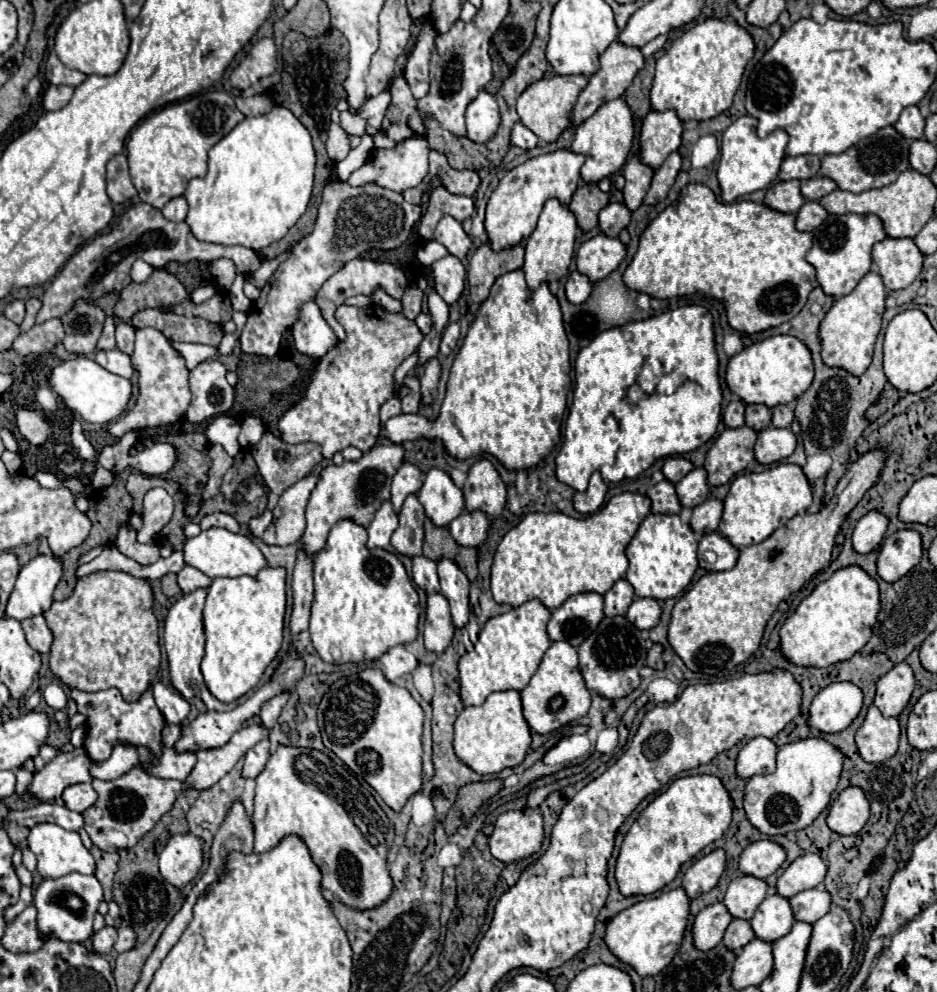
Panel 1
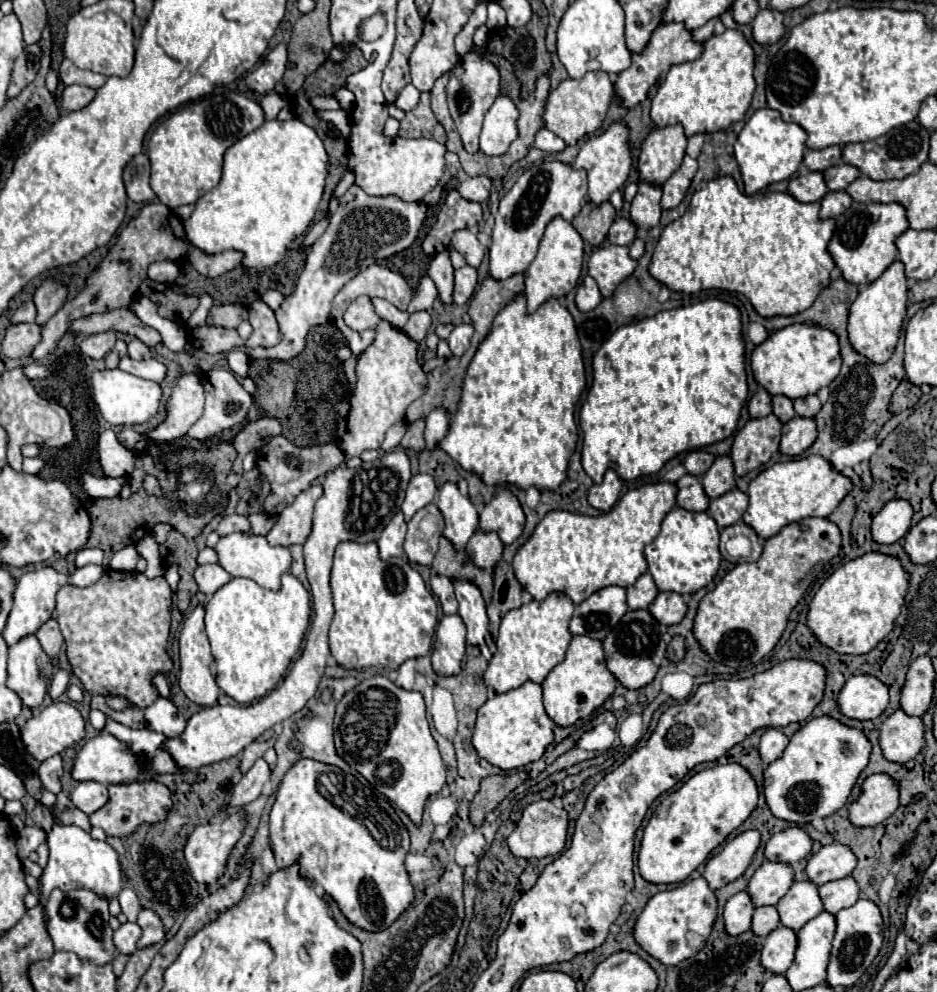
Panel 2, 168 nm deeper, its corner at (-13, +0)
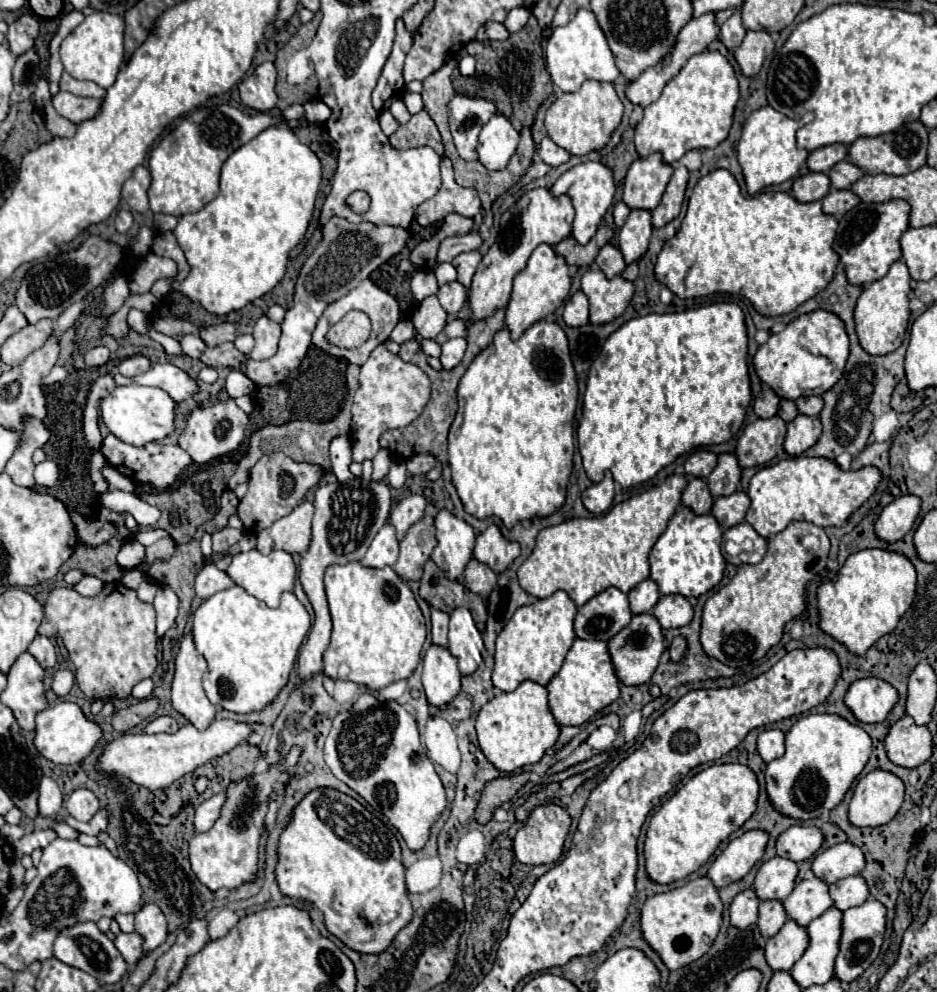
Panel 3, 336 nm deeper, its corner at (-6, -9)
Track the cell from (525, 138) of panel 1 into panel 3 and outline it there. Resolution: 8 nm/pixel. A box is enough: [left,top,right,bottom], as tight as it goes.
[538,137,570,167]

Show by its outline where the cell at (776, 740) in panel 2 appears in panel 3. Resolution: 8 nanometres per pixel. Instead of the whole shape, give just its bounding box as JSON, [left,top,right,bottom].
[758,729,784,763]

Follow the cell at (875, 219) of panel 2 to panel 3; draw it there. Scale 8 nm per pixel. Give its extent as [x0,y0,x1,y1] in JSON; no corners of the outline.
[832,199,908,285]

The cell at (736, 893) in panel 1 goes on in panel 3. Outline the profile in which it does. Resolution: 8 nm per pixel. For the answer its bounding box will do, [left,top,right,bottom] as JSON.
[752,857,798,901]

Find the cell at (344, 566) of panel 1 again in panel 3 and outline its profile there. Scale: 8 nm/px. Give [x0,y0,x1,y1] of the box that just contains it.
[324,561,428,691]

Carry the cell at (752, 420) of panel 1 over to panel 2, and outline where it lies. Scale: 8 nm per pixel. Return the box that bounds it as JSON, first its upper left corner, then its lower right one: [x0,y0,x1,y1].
[773,396,795,422]

